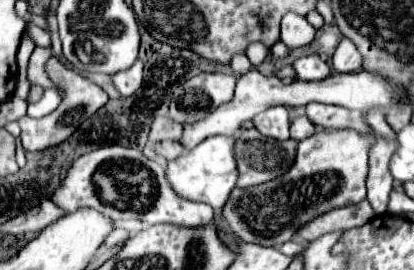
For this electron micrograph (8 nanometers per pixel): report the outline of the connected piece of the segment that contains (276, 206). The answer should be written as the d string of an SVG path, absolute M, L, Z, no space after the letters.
M320 131L312 137L298 143L296 159L292 167L278 179L268 183L260 183L248 189L232 189L226 205L222 207L222 215L228 221L230 229L246 243L256 243L262 247L278 247L290 241L296 235L296 229L306 225L318 215L324 215L332 209L358 205L366 199L366 175L368 175L368 145L372 145L370 137L360 137L356 131Z

